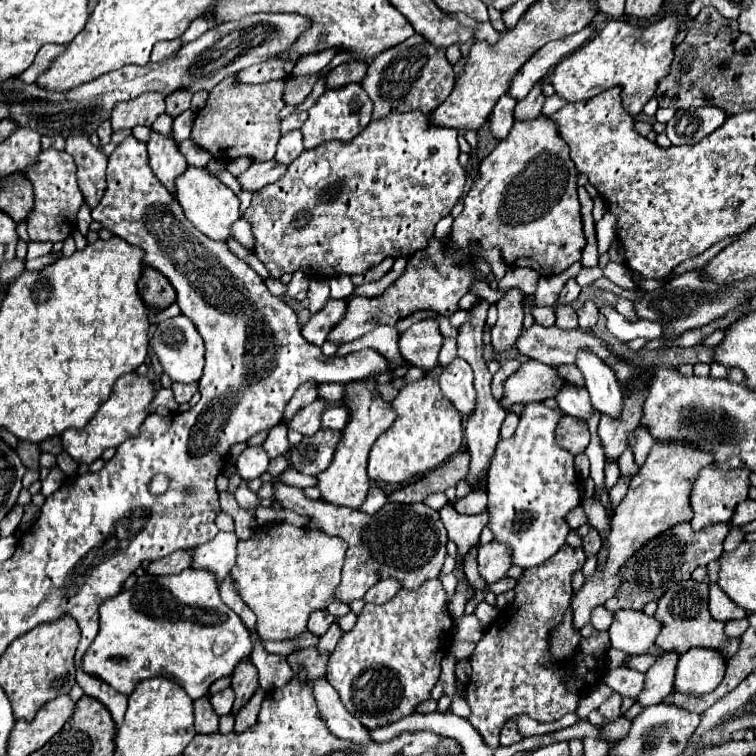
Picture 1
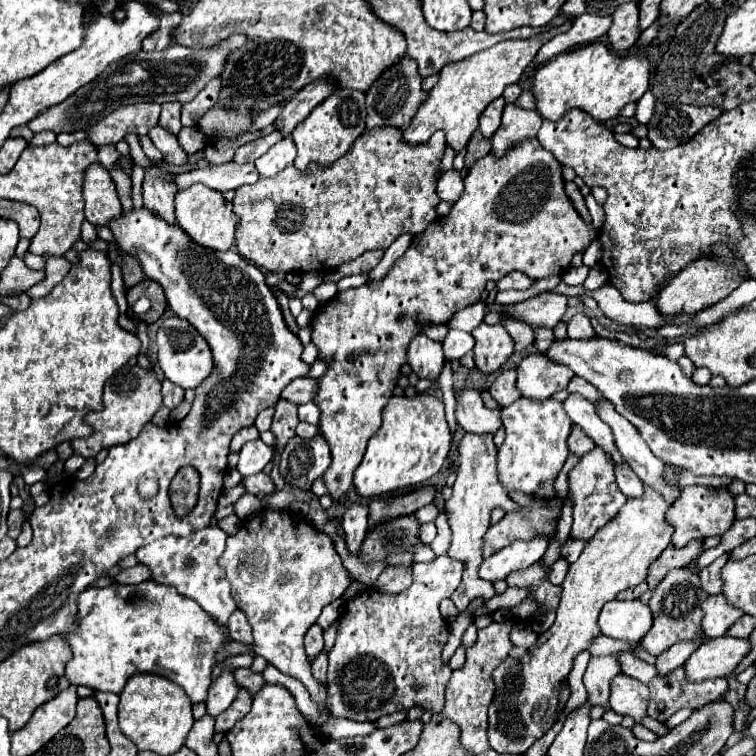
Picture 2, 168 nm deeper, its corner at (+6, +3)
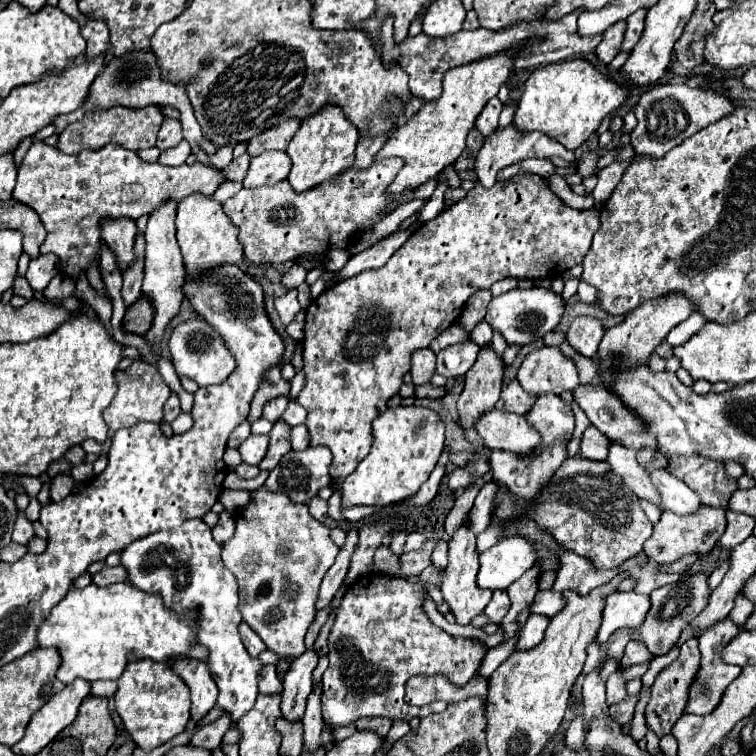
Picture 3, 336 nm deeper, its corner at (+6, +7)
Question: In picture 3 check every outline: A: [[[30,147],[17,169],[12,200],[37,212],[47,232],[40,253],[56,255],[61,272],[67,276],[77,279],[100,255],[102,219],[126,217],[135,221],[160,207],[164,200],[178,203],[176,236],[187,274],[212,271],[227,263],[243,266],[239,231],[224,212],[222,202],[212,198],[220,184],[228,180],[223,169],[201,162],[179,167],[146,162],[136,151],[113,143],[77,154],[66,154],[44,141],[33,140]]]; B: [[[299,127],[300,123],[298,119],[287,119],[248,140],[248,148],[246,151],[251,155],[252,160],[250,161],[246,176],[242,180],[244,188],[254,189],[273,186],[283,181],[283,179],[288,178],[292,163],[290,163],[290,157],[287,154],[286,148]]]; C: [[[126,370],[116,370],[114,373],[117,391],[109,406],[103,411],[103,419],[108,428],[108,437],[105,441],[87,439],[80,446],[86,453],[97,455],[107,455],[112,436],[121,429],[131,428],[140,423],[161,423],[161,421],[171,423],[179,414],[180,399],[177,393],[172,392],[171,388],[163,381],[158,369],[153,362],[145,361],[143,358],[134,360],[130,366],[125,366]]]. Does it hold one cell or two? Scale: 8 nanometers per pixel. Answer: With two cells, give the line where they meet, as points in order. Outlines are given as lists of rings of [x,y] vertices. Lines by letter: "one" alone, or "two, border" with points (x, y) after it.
A: two, border (211, 197), (197, 191), (186, 195), (178, 203)
B: two, border (285, 151), (282, 149), (265, 150), (252, 157)
C: two, border (171, 391), (162, 408), (163, 420)

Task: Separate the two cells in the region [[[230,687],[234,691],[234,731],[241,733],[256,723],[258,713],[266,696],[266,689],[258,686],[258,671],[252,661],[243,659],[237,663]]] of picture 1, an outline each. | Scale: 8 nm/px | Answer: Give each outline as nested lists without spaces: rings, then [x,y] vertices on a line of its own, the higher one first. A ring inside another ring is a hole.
[[[243,659],[237,663],[232,676],[230,687],[234,691],[235,702],[232,714],[236,715],[239,709],[249,701],[258,686],[258,671],[252,661]]]
[[[257,686],[251,698],[235,715],[234,731],[241,733],[245,731],[250,725],[256,723],[258,719],[258,713],[261,709],[261,705],[266,696],[266,689],[261,686]]]

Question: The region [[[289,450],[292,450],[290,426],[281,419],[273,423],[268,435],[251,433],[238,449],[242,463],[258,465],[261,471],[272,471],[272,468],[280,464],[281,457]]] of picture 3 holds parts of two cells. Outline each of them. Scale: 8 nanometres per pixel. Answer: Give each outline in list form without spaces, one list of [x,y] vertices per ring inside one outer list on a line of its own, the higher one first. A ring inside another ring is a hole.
[[[277,420],[273,423],[272,429],[269,432],[269,447],[266,456],[258,464],[261,471],[272,471],[272,468],[276,468],[277,464],[280,464],[281,457],[292,450],[290,443],[290,426]]]
[[[254,435],[249,437],[239,446],[242,463],[257,466],[266,456],[269,447],[269,435]]]

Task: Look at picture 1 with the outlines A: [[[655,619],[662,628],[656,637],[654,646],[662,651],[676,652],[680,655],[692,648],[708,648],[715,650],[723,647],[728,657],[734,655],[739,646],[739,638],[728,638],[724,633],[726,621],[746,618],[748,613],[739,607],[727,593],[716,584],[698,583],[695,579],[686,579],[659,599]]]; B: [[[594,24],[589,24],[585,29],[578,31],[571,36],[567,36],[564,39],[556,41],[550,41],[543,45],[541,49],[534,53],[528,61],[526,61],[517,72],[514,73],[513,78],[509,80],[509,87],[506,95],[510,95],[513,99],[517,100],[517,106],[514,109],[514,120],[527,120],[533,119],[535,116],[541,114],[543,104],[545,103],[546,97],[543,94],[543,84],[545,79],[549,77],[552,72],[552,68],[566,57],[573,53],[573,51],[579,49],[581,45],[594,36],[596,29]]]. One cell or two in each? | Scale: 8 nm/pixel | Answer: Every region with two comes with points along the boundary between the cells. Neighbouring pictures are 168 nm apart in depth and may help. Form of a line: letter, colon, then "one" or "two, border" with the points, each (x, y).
A: two, border (708, 584), (707, 608), (715, 618), (724, 623)
B: two, border (544, 79), (542, 78), (517, 102)

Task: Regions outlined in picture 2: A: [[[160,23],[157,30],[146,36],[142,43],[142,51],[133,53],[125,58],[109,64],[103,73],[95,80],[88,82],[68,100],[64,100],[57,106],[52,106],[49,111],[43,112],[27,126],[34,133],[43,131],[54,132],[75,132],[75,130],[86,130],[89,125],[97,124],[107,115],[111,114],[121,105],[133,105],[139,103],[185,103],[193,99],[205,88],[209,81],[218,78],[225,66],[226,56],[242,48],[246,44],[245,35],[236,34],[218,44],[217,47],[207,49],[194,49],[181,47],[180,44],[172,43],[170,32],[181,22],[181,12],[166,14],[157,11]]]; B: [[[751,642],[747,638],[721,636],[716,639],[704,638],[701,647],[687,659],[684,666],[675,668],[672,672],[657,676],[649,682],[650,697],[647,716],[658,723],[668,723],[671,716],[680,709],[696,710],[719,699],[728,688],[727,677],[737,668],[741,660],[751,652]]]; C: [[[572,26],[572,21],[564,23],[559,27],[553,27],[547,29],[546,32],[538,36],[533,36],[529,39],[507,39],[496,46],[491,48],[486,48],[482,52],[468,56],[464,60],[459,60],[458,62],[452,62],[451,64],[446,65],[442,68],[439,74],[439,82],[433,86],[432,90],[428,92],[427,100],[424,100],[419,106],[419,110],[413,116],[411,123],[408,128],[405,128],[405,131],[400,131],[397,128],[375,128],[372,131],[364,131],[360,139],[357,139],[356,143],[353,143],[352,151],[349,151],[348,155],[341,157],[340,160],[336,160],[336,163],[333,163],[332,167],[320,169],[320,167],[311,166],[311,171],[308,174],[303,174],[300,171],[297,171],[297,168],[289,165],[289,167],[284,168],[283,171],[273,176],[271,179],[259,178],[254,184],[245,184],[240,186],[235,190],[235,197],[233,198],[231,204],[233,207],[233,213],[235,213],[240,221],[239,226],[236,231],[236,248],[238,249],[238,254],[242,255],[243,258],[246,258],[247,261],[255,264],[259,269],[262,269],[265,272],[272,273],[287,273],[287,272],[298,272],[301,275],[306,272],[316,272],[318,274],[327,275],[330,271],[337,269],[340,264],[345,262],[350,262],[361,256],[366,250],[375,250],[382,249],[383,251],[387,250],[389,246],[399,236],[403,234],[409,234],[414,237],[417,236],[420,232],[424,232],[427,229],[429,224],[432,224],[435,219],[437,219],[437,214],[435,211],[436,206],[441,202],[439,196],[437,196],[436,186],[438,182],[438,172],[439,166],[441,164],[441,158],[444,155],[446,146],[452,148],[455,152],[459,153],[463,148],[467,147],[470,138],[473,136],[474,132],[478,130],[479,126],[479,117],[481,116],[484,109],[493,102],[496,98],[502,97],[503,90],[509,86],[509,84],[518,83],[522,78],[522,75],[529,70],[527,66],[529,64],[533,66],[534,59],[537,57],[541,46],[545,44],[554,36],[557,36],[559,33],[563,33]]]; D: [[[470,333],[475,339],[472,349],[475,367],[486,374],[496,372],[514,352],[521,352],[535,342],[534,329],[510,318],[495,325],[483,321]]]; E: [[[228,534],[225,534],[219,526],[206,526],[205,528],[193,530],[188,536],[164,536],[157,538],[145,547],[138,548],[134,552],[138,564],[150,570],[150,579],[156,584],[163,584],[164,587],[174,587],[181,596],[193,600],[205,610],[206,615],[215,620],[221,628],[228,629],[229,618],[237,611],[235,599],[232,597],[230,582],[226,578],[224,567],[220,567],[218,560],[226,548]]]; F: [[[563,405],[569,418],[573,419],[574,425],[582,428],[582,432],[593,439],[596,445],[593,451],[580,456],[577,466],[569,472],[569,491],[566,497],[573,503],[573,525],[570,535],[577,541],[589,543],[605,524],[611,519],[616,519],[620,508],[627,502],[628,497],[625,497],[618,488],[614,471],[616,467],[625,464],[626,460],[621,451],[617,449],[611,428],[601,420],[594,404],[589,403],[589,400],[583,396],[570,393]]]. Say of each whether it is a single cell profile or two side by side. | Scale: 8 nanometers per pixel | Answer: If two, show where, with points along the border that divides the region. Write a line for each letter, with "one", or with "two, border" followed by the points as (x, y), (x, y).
A: two, border (172, 43), (163, 49), (142, 51)
B: two, border (684, 666), (685, 676), (692, 681), (715, 677), (725, 678)
C: two, border (402, 131), (401, 138), (407, 143), (422, 144), (439, 129), (444, 134), (446, 145)
D: two, border (502, 322), (504, 329), (512, 340), (514, 351)
E: one
F: two, border (596, 447), (598, 446), (604, 452), (615, 467)

